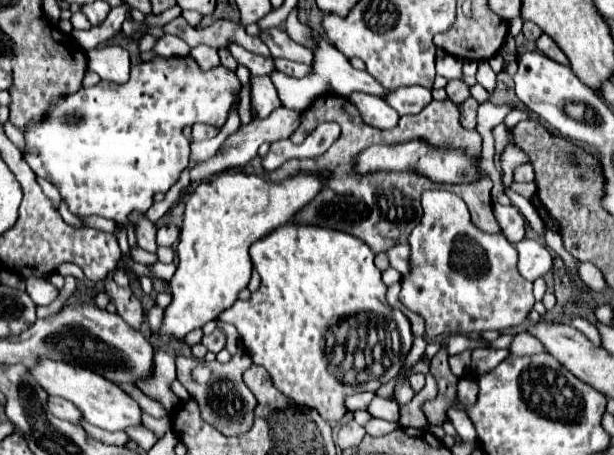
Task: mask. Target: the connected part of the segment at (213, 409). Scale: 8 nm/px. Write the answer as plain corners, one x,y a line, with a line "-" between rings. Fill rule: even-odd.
240,353
240,355
232,355
230,363
220,363
220,361
200,361
200,363
192,363
192,357
178,357
176,359
176,373
178,373
178,381
186,387
186,391
190,393
192,399
198,401
200,405
200,413
204,417
204,421
208,421
208,425
212,425
214,429
220,429
220,433
232,437
232,435
242,435
252,427
254,421
254,409
256,409
256,399
252,395
252,391
244,385
242,373
252,365
252,361
248,359
248,355
-
194,367
202,367
202,369
210,369
210,377
206,377
204,383
194,381
192,377
192,369

